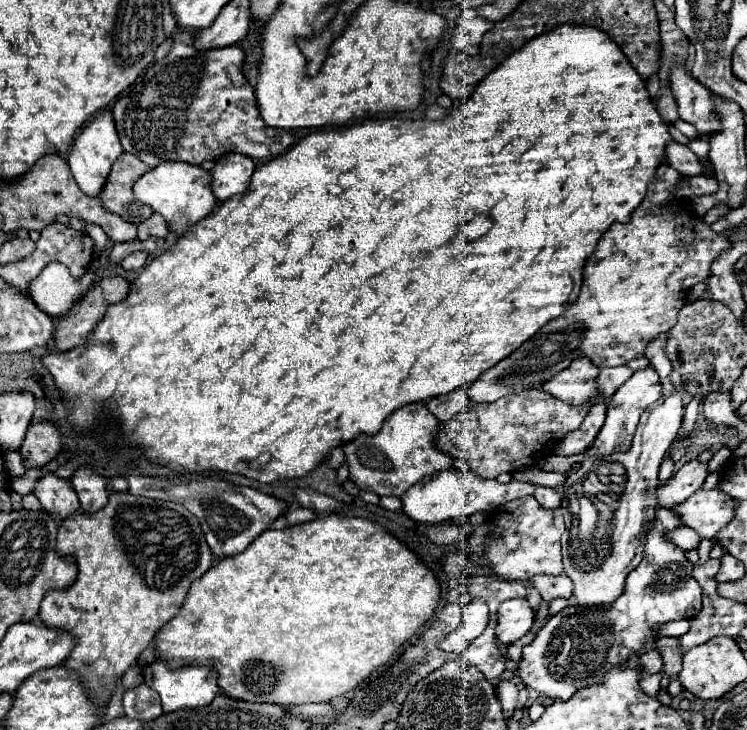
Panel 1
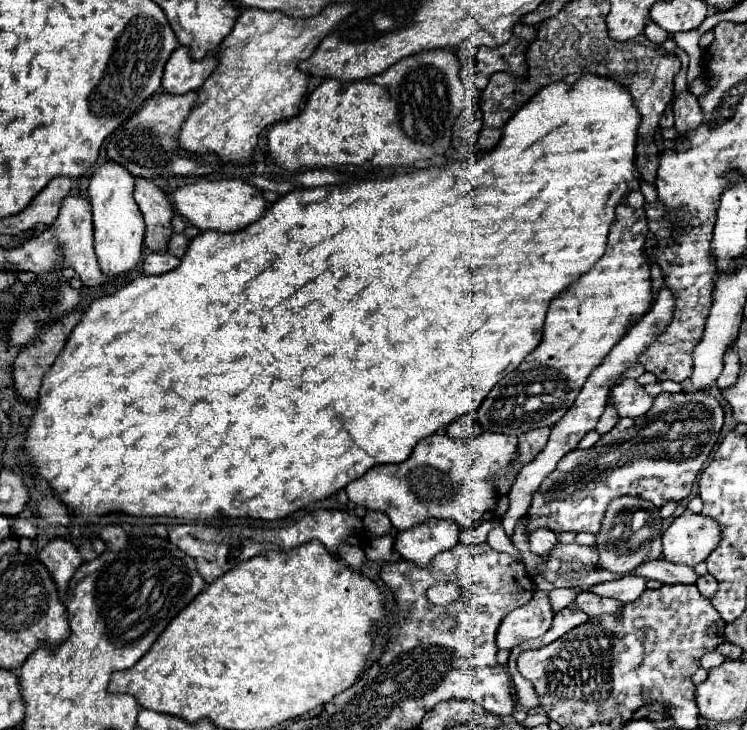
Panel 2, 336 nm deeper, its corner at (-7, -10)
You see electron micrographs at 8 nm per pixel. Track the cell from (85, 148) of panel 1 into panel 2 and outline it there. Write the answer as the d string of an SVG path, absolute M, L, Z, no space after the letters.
M108 161L90 177L88 199L94 213L94 249L98 265L108 277L132 271L142 261L146 223L132 197L132 189L134 177L124 167L118 167L118 163Z

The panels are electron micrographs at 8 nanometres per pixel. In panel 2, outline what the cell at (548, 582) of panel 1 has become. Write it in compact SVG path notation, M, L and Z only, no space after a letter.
M584 591L578 595L576 605L582 607L582 611L586 611L590 617L598 617L598 615L616 615L622 609L622 601L618 599L608 599L608 597L598 597L590 591Z

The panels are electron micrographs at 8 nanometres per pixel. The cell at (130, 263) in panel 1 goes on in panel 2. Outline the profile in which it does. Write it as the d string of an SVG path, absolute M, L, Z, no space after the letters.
M160 251L160 253L148 253L142 261L142 271L146 275L162 275L168 273L172 269L176 269L180 265L180 259L170 255L168 251Z

